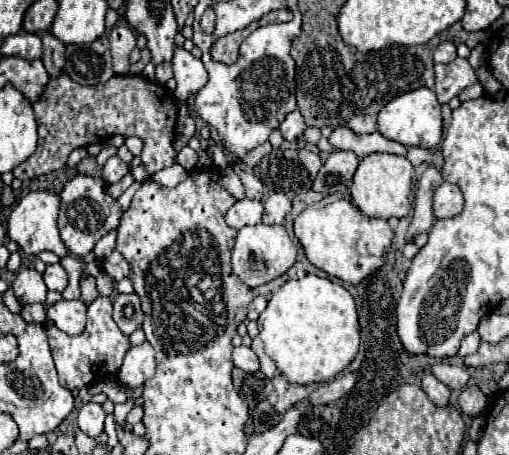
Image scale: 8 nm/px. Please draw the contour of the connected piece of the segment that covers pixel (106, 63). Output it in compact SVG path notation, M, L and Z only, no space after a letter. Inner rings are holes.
M100 36L90 44L68 44L66 72L74 82L82 86L92 86L110 80L114 76L114 70L108 38Z

